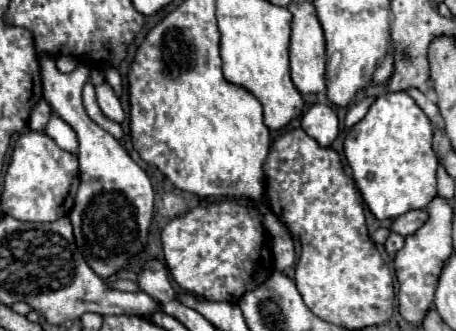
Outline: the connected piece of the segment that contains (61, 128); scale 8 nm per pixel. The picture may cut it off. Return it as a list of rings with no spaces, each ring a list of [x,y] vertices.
[[[52,113],[50,121],[48,121],[48,125],[46,125],[46,133],[58,143],[60,149],[72,151],[72,153],[78,151],[78,139],[76,139],[74,129],[72,129],[66,121],[62,121],[58,115]]]

